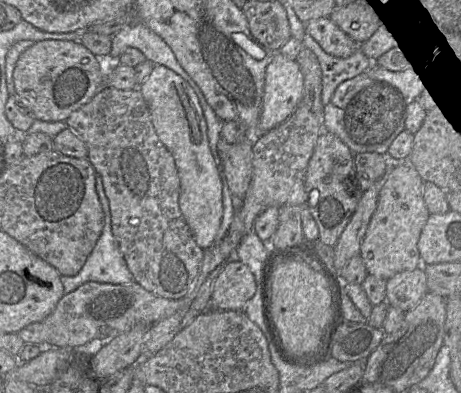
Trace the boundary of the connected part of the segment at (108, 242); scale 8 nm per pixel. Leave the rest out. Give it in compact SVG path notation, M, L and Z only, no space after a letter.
M108 210L108 216L105 216L104 227L97 243L79 272L73 276L61 276L61 282L64 294L68 294L76 290L79 286L86 282L108 284L130 284L134 282L133 276L127 267L125 259L111 230L110 210Z

